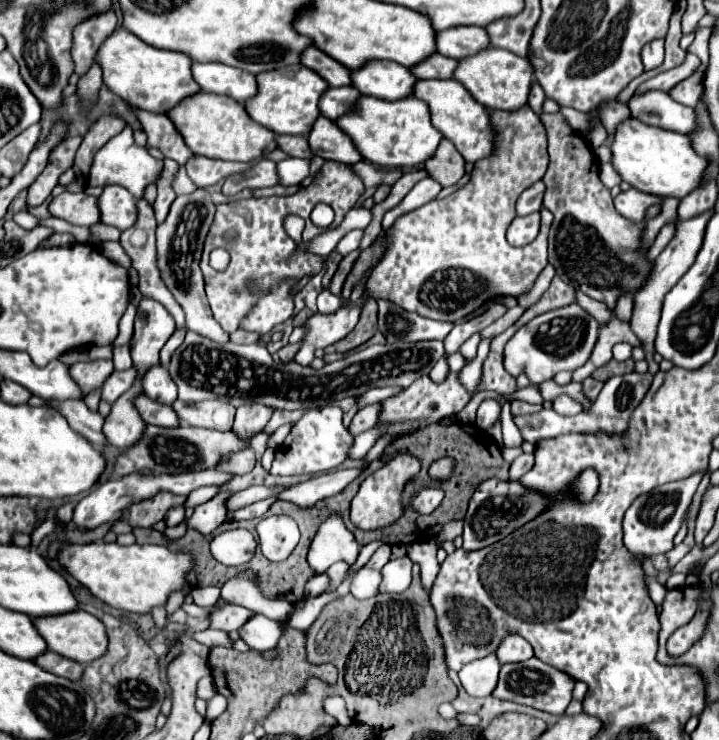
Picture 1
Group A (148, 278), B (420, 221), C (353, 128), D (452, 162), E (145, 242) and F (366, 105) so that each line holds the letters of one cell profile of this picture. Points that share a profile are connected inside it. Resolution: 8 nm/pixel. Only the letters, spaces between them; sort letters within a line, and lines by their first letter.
A E
B
C F
D

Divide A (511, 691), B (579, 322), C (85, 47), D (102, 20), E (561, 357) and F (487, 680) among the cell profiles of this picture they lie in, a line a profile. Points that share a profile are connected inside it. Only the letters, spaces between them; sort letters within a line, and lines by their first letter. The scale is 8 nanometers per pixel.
A
B E
C D
F

